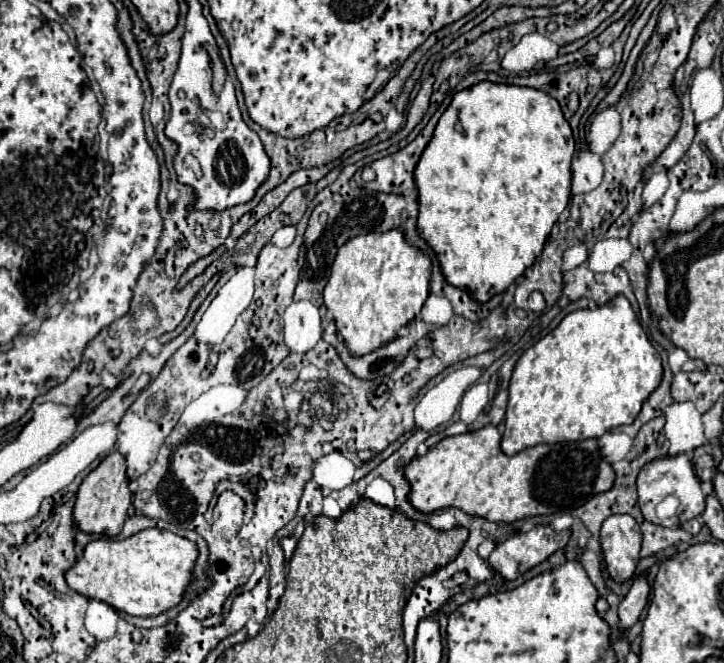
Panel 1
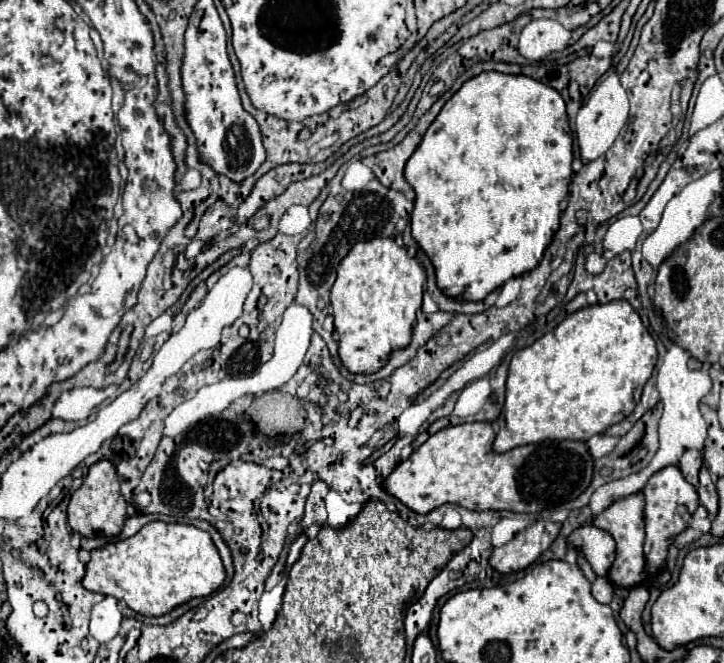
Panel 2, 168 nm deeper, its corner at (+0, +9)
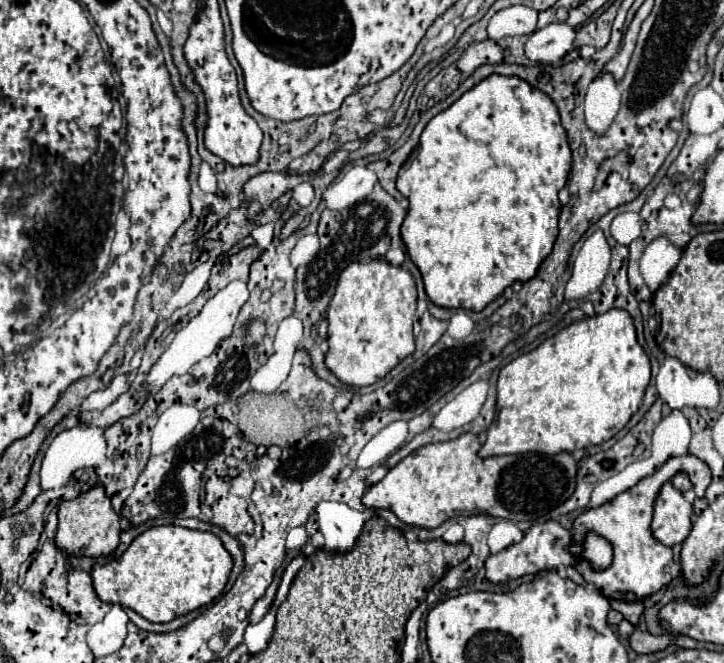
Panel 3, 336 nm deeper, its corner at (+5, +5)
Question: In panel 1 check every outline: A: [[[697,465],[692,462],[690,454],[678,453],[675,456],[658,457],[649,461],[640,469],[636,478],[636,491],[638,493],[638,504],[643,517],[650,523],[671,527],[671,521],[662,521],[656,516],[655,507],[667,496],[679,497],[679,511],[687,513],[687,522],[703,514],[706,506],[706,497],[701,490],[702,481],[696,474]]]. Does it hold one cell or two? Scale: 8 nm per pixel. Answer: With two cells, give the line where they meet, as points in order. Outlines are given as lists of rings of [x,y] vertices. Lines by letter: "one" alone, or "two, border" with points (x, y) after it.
A: one

